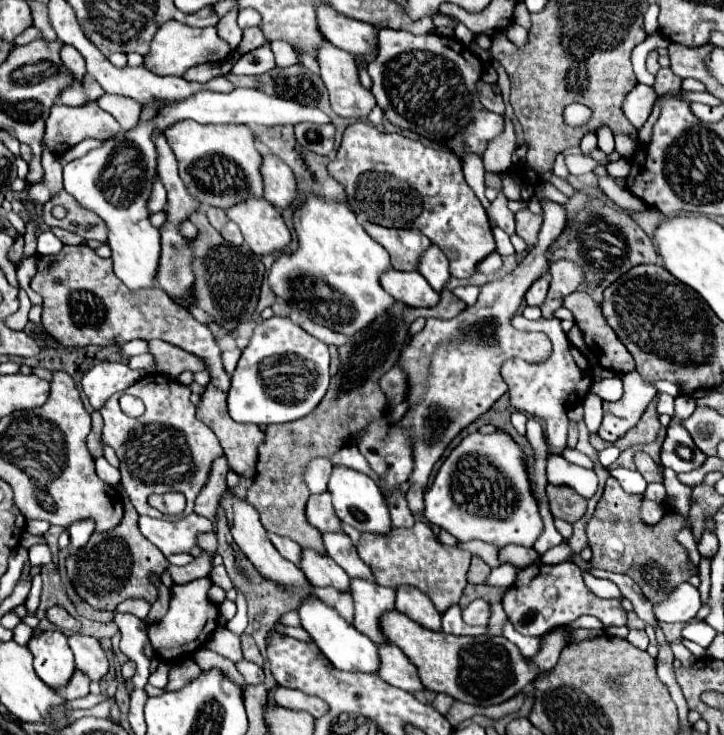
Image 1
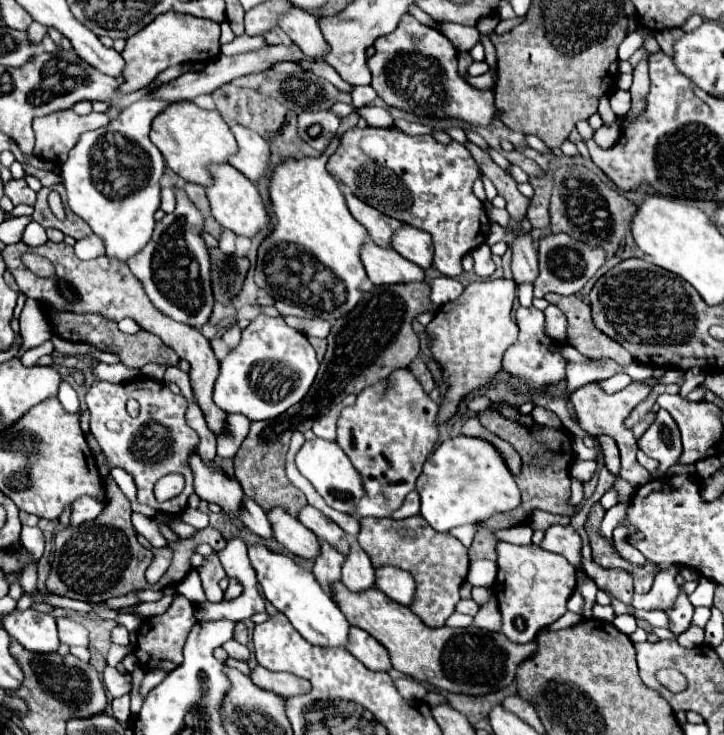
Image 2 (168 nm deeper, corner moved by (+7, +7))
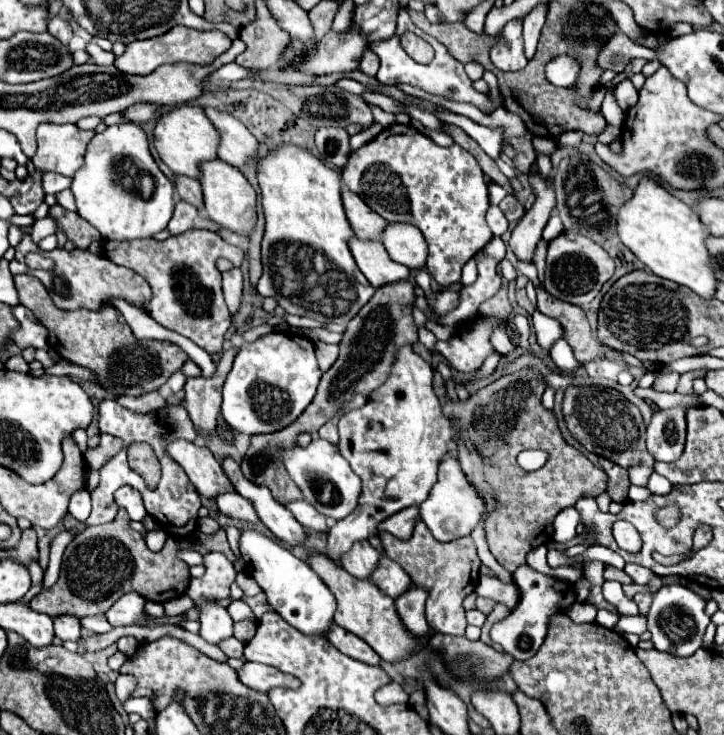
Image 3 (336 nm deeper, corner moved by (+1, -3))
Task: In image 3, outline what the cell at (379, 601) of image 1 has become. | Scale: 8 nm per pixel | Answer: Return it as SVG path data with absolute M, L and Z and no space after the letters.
M359 541L347 555L343 555L343 569L357 579L369 579L379 559L381 553L377 549L373 549L367 541Z

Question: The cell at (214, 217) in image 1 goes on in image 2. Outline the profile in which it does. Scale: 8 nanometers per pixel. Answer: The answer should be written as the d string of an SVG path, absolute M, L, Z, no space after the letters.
M185 183L183 189L185 189L187 197L193 201L193 205L195 205L201 213L207 215L207 213L209 213L209 201L207 201L207 197L205 197L205 189L203 189L201 185L195 185L195 183Z

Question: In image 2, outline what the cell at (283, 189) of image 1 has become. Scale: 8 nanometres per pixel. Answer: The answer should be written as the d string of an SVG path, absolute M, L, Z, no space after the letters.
M229 123L235 139L237 139L237 153L231 155L227 161L235 169L239 169L247 179L257 183L257 179L267 171L269 167L269 145L267 141L257 135L255 131L239 125L239 123Z

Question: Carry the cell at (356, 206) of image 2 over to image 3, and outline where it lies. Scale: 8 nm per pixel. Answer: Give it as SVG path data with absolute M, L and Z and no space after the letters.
M345 185L341 189L341 197L343 197L343 207L347 213L347 219L355 231L355 235L359 239L381 239L387 223L383 221L381 215L377 215L375 211L371 211L363 199L359 195L355 195L353 191L349 191Z

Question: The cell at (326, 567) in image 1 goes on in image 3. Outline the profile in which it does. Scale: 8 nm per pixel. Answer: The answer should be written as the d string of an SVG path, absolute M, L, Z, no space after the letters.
M233 459L223 461L223 469L227 471L227 477L231 483L235 483L235 489L239 495L253 501L255 511L261 519L261 523L283 543L287 545L303 545L307 541L305 527L291 515L291 511L283 505L279 505L271 491L267 487L259 487L247 479L243 479L239 463Z

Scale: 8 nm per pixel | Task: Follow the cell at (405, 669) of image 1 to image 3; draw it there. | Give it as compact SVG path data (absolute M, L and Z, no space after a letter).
M333 623L333 627L331 627L327 639L329 639L341 653L345 653L347 657L353 657L353 659L357 659L357 661L361 661L361 663L367 663L367 665L379 665L379 663L381 663L381 657L379 657L363 639L359 639L357 635L345 631L343 627L339 627L339 625L335 625L335 623Z

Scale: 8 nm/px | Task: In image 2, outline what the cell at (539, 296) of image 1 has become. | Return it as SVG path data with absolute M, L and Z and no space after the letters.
M493 223L487 243L497 243L503 241L511 247L513 251L513 261L511 261L511 271L513 271L513 279L517 283L525 283L525 281L535 281L537 277L537 247L533 245L533 237L531 233L515 233L515 231L507 231L501 225Z

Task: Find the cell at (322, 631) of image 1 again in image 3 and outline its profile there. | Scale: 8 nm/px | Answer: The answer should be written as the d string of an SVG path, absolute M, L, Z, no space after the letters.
M251 529L241 531L241 555L251 577L259 583L259 587L267 595L267 603L275 613L279 613L289 625L293 625L303 635L327 637L327 631L331 631L333 625L337 603L327 585L315 575L315 571L305 561L291 555L291 551L281 547L277 541Z

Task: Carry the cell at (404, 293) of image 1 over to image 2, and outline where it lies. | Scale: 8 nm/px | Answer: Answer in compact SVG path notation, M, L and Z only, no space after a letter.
M367 241L361 247L361 263L373 285L391 285L407 281L423 281L423 269L393 249L385 249Z

